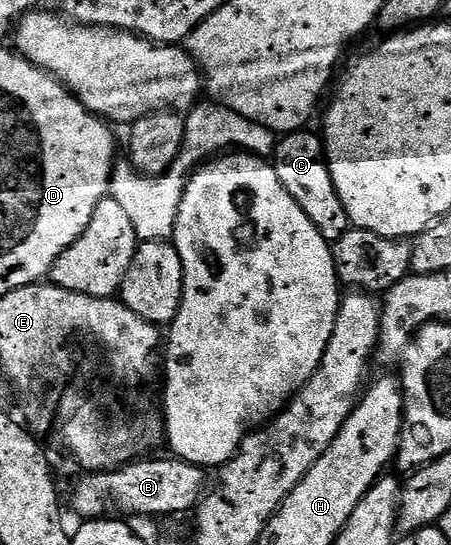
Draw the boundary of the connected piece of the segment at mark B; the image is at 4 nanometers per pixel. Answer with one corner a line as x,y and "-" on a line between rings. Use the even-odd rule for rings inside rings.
166,456
156,461
136,459
129,465
120,465
118,469
109,469
105,473
83,475
71,493
71,505
76,515
79,519
103,519
119,508
128,509
139,517
171,517
174,513
187,513
191,508
192,512
208,492
208,470
202,465

